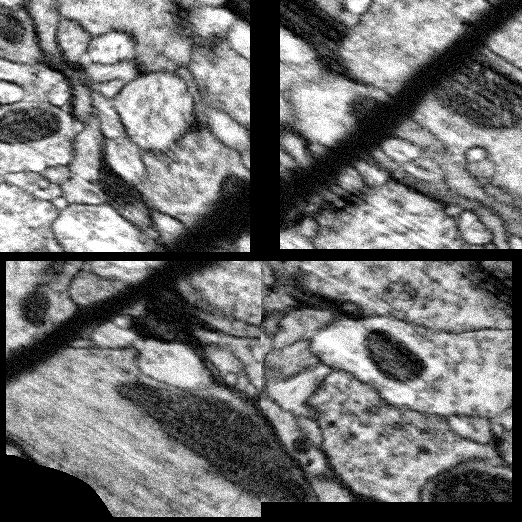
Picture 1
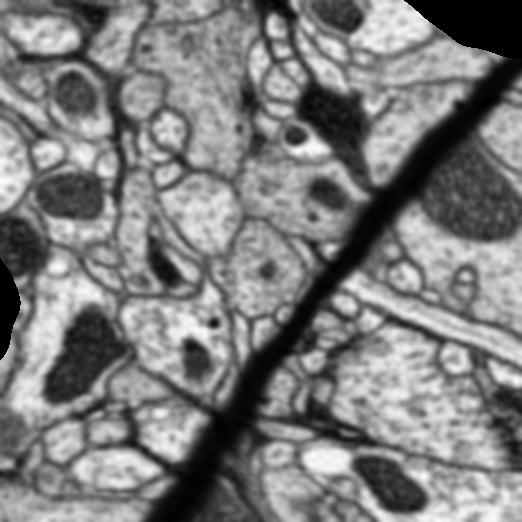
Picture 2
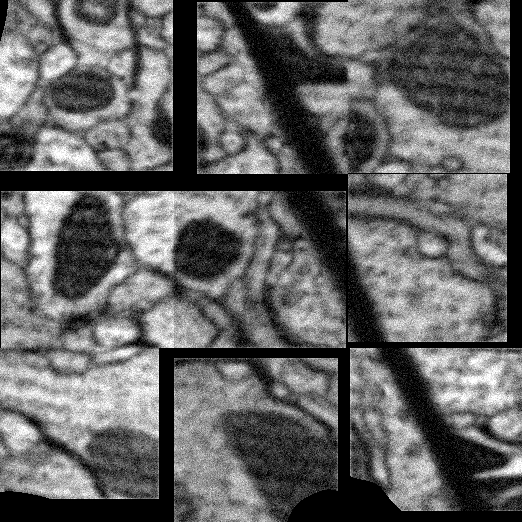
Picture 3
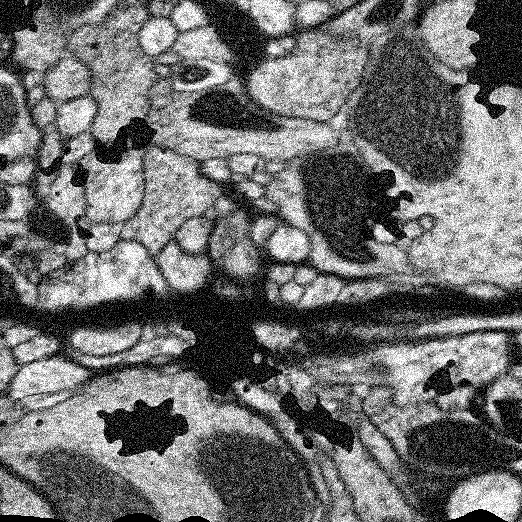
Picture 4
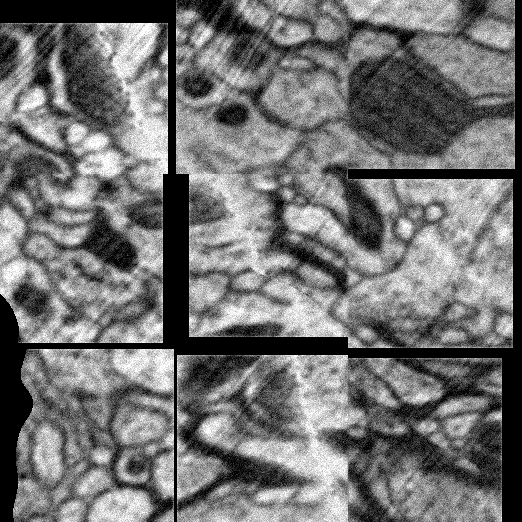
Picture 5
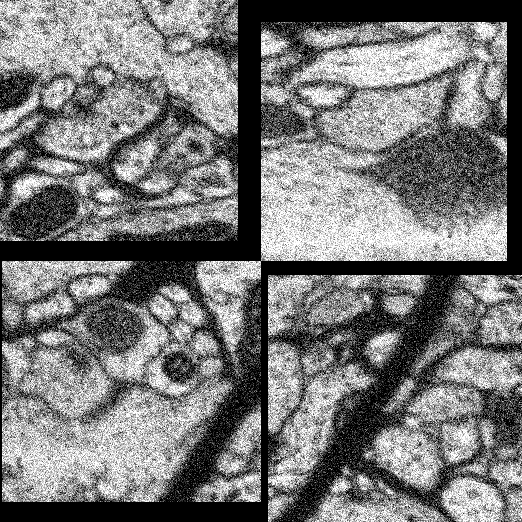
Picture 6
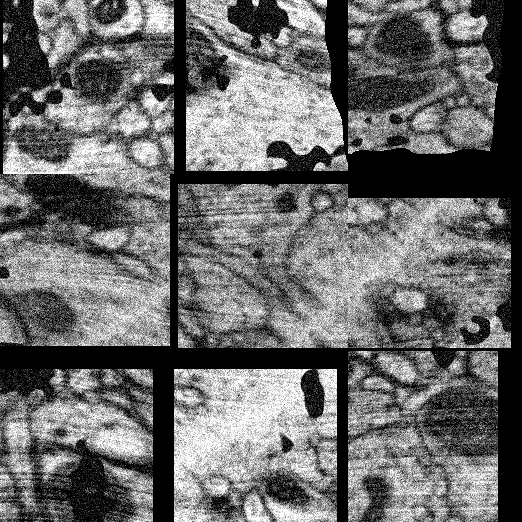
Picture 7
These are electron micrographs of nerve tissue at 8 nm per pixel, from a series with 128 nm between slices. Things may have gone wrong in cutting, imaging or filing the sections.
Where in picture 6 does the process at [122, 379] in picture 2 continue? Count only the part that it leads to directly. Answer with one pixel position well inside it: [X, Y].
[441, 402]

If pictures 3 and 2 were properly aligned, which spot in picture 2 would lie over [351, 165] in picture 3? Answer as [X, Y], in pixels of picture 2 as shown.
[371, 262]

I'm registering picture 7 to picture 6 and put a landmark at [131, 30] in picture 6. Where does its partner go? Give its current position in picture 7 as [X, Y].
[330, 258]

